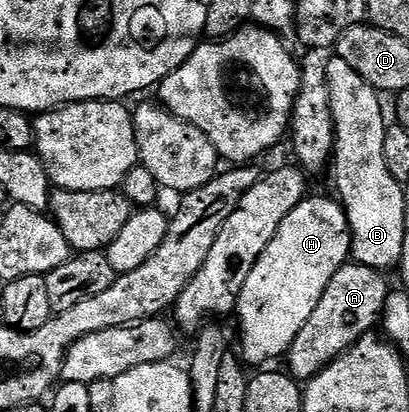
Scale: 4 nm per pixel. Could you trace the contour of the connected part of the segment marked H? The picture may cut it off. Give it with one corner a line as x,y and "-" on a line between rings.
312,197
300,201
295,211
291,211
291,215
283,219
275,239
271,239
267,251
259,255
259,263
255,263
251,275
247,275
247,283
243,283
243,291
237,294
235,317
241,320
239,353
246,366
265,367
268,366
265,365
268,361
273,361
276,357
284,358
288,354
295,335
299,335
303,323
311,319
311,311
319,307
319,299
323,299
327,283
331,283
335,271
339,271
350,260
352,235
349,231
348,215
341,201
333,197
333,201
329,197

